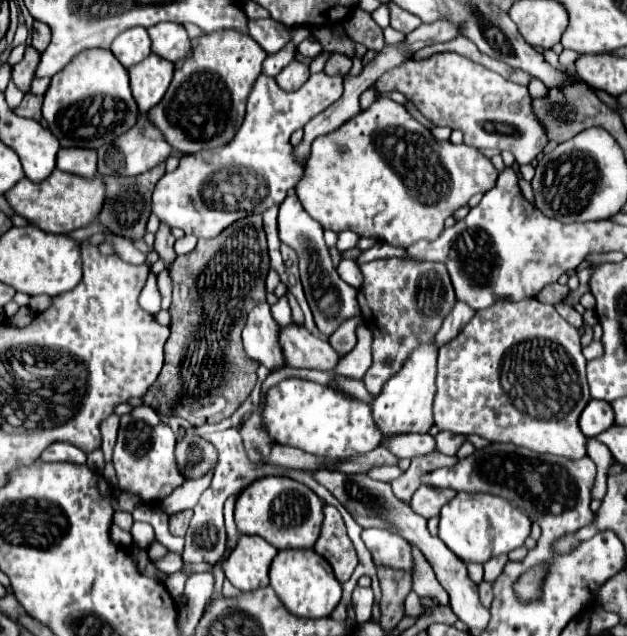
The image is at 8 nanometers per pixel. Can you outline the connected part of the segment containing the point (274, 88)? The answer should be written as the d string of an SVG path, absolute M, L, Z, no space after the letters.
M325 73L311 75L307 83L293 93L281 91L275 77L261 75L247 99L247 115L237 135L221 149L183 155L179 167L173 173L165 173L153 191L153 203L151 203L153 215L157 215L159 221L171 229L173 227L183 229L185 235L195 235L199 239L201 237L213 239L231 223L253 213L263 213L269 207L283 203L287 191L295 187L303 175L303 167L297 167L297 163L293 163L293 147L289 143L291 133L301 129L309 119L323 113L331 103L335 103L341 97L341 91L343 91L343 79L339 75L337 77L329 77Z

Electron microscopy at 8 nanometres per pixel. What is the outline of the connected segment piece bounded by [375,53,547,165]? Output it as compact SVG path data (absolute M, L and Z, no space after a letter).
M435 53L423 61L403 63L401 67L387 71L375 87L381 93L393 89L401 91L435 125L461 129L465 145L479 151L511 151L519 165L531 163L547 143L545 131L541 131L541 125L537 125L537 119L533 119L533 113L529 111L531 95L527 87L507 81L499 73L457 53Z

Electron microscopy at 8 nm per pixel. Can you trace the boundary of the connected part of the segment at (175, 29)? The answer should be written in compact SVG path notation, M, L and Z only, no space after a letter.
M157 23L157 27L149 27L151 51L167 61L181 61L191 51L191 41L187 31L179 23Z

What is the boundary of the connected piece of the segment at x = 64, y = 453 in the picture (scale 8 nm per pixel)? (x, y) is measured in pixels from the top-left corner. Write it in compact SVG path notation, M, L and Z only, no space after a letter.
M53 443L49 449L41 453L43 461L69 461L69 463L85 463L85 453L71 443Z

